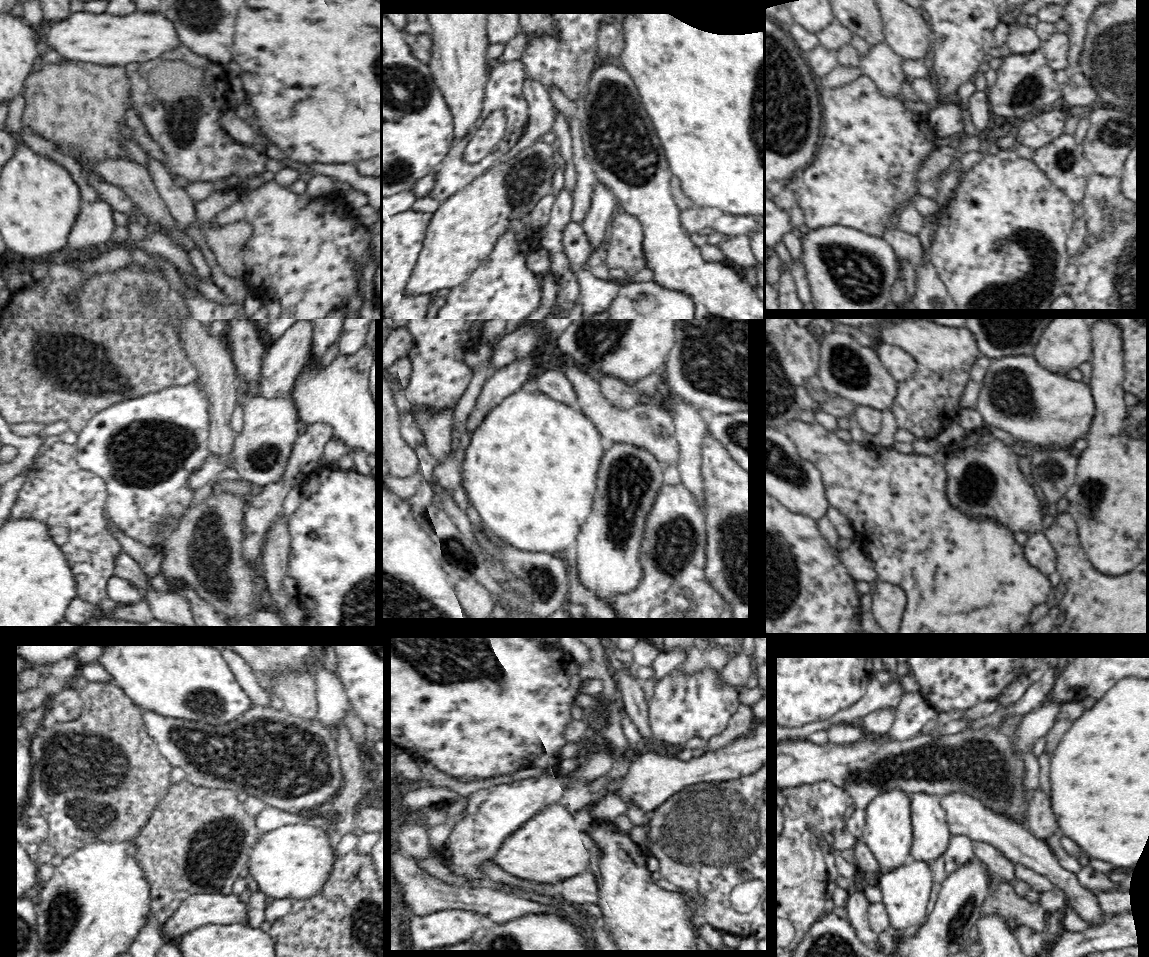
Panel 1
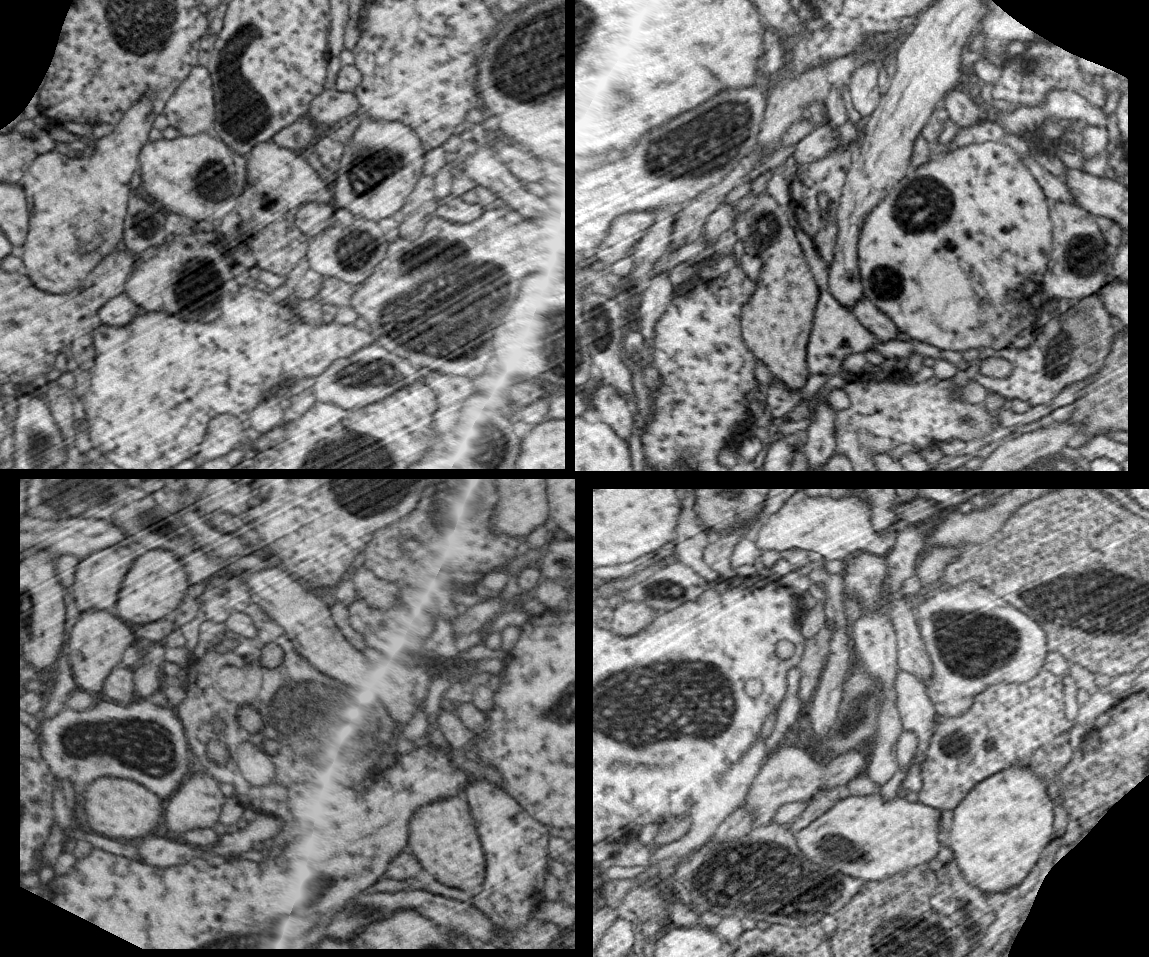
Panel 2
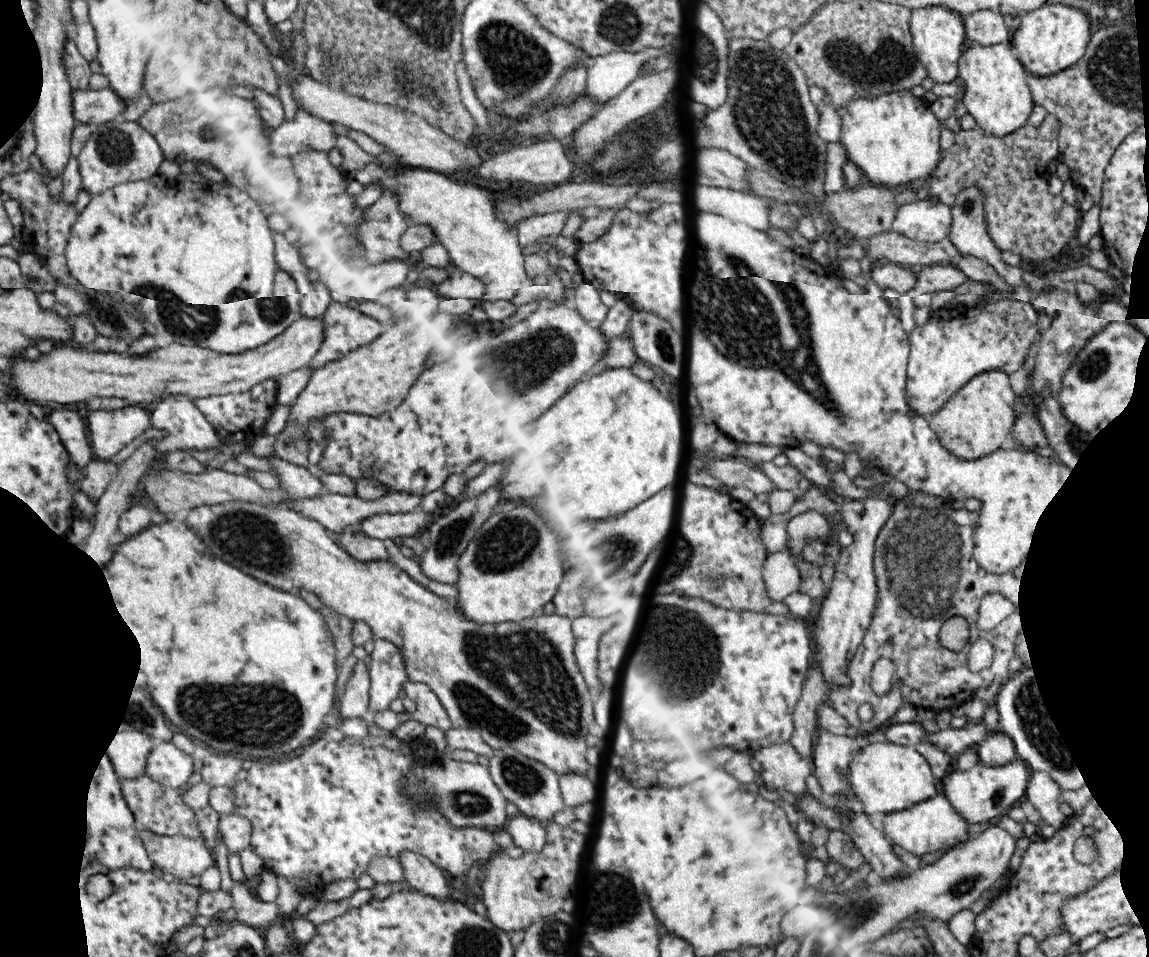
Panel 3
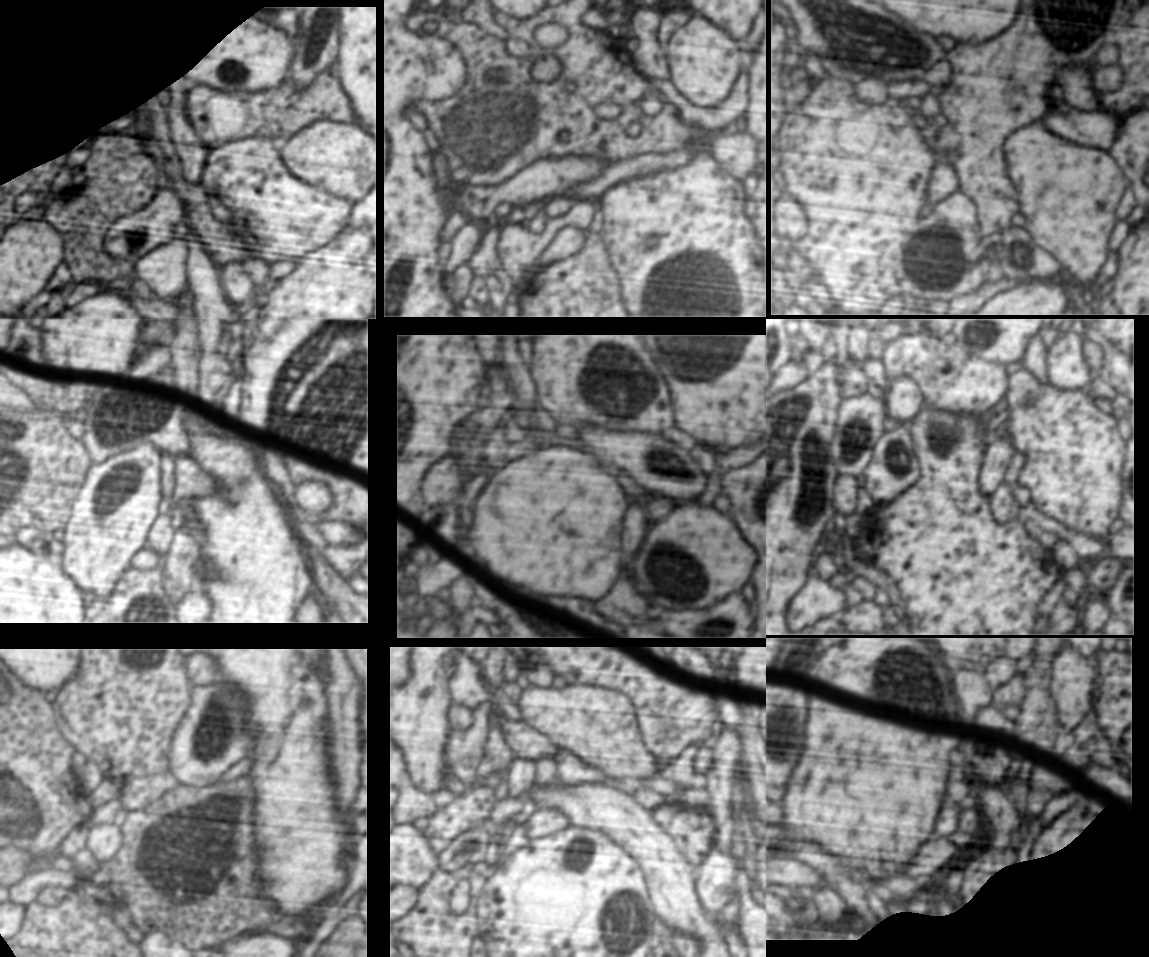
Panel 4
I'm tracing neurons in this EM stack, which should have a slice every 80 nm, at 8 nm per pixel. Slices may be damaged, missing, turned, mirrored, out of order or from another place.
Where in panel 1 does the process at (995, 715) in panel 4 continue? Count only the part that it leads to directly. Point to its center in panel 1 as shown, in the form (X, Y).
(810, 11)

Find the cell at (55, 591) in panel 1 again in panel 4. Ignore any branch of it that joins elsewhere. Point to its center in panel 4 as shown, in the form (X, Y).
(30, 599)

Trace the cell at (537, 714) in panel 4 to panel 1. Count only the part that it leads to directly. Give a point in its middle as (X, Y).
(463, 228)

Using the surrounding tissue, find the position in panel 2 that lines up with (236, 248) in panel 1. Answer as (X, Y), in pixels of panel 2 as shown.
(960, 435)

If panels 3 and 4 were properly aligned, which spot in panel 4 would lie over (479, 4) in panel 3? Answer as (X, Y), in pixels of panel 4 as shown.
(188, 775)

